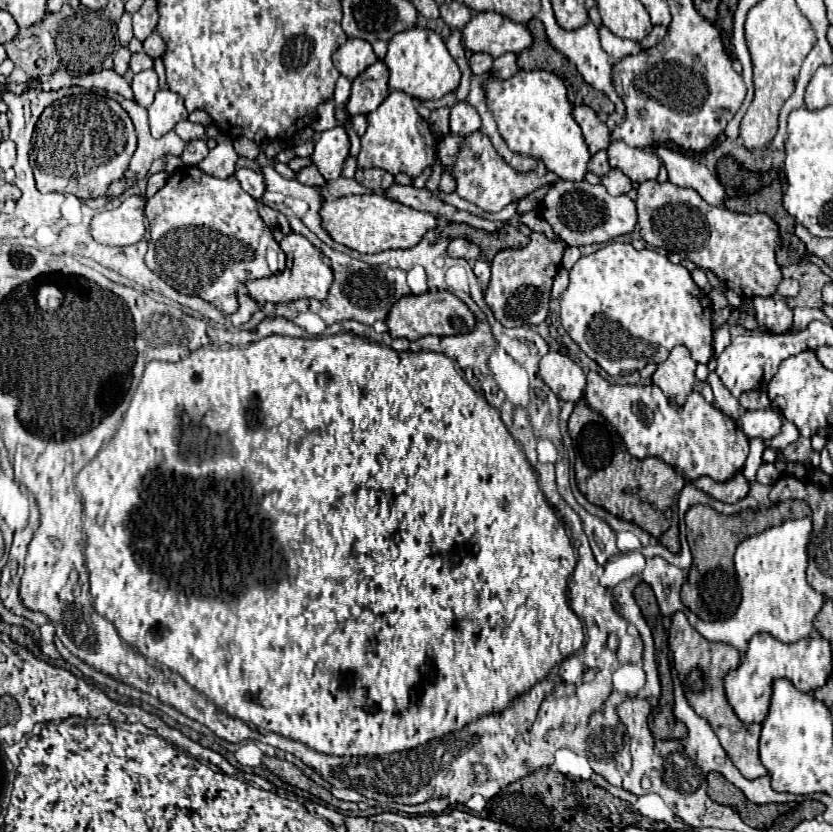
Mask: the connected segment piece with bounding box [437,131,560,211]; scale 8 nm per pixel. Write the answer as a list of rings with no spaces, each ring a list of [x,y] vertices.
[[[481,131],[473,133],[467,139],[461,139],[457,135],[447,135],[445,139],[439,141],[437,145],[437,155],[443,161],[443,167],[451,167],[457,179],[457,193],[475,203],[477,207],[481,207],[483,211],[499,211],[501,207],[505,207],[511,201],[519,201],[521,197],[529,195],[531,191],[535,191],[541,185],[553,185],[560,181],[560,178],[551,171],[547,171],[545,175],[537,175],[537,171],[531,173],[517,173],[513,167],[509,167],[493,149],[491,141],[487,135],[483,135]]]

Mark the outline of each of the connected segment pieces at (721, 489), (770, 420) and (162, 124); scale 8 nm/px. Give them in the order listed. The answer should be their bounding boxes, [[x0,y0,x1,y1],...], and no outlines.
[[697,473,749,503],[737,409,781,439],[149,89,187,137]]

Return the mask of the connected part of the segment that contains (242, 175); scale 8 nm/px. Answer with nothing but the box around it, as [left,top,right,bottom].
[235,169,265,199]

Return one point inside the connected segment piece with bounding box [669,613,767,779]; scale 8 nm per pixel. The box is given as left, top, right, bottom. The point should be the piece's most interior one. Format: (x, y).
(698, 662)

